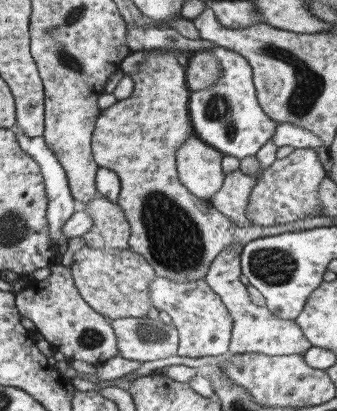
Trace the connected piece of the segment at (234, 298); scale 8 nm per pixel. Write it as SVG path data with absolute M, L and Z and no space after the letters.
M226 246L210 263L206 274L207 285L220 297L232 319L231 337L228 345L230 354L260 353L266 356L302 354L311 344L304 338L300 327L292 320L276 318L265 306L256 306L240 283L240 253L242 246Z

